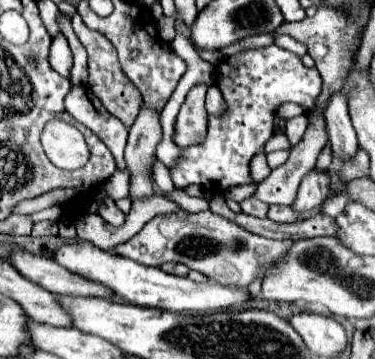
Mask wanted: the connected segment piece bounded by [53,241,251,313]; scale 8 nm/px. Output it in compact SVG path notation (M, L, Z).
M65 243L55 253L53 259L65 267L67 271L75 275L83 275L85 279L93 279L95 283L109 287L115 297L131 303L131 305L143 305L143 307L155 307L163 311L173 313L213 313L219 309L243 305L247 299L247 291L243 289L231 289L223 285L211 285L211 283L193 283L187 277L175 277L159 267L147 267L141 263L133 263L131 259L117 255L115 251L103 251L95 247L93 243Z

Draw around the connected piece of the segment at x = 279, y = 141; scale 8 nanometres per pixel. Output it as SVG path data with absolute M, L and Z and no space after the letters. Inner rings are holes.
M283 133L279 135L273 135L267 143L265 143L265 153L273 153L273 151L279 151L279 149L289 149L289 141Z

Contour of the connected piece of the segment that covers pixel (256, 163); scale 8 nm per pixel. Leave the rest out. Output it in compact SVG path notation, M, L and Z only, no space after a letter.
M266 154L255 155L251 160L251 177L253 177L253 181L261 183L269 173L271 173L271 169L267 165Z

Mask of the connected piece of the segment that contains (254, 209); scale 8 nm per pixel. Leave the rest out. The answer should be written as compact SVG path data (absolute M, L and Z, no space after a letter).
M249 197L249 199L241 201L241 209L243 209L243 213L253 215L253 217L265 217L269 205L267 203L261 203L261 201L253 199L253 197Z

